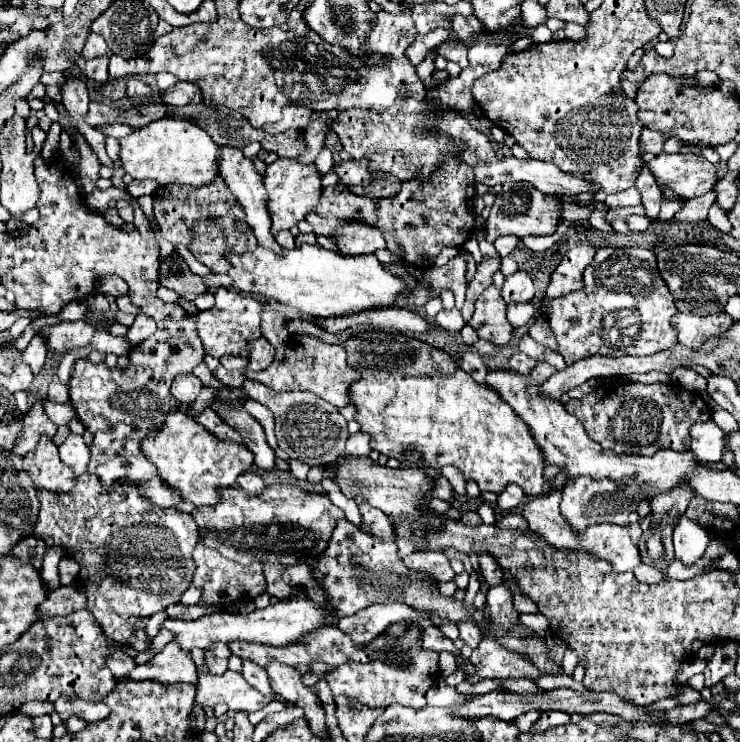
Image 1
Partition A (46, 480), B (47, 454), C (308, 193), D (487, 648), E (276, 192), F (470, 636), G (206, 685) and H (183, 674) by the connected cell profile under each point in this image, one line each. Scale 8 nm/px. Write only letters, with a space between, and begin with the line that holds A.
A B
C E
D
F
G
H

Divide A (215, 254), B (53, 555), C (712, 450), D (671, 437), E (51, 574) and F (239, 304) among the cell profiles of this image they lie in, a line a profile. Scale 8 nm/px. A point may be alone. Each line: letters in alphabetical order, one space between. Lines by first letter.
A
B E
C
D
F

